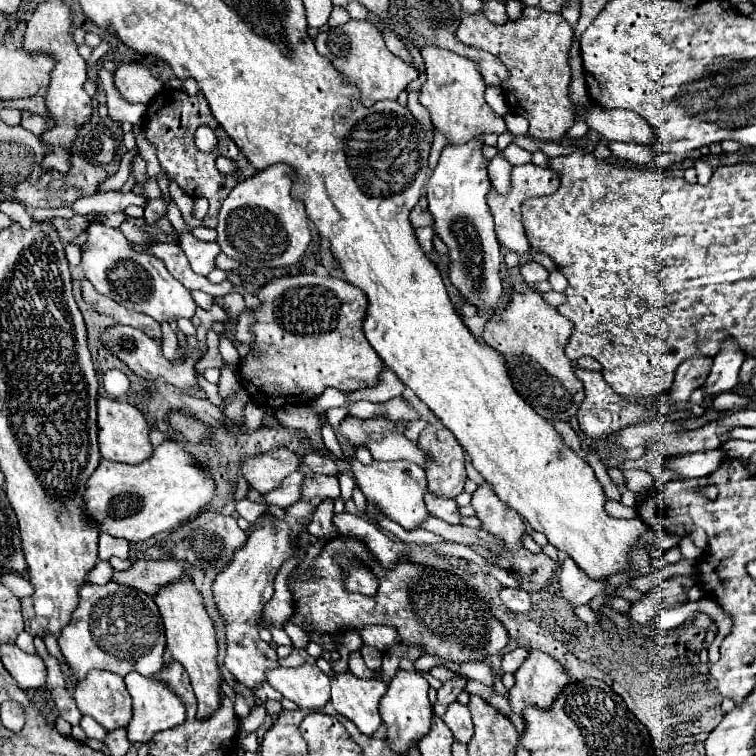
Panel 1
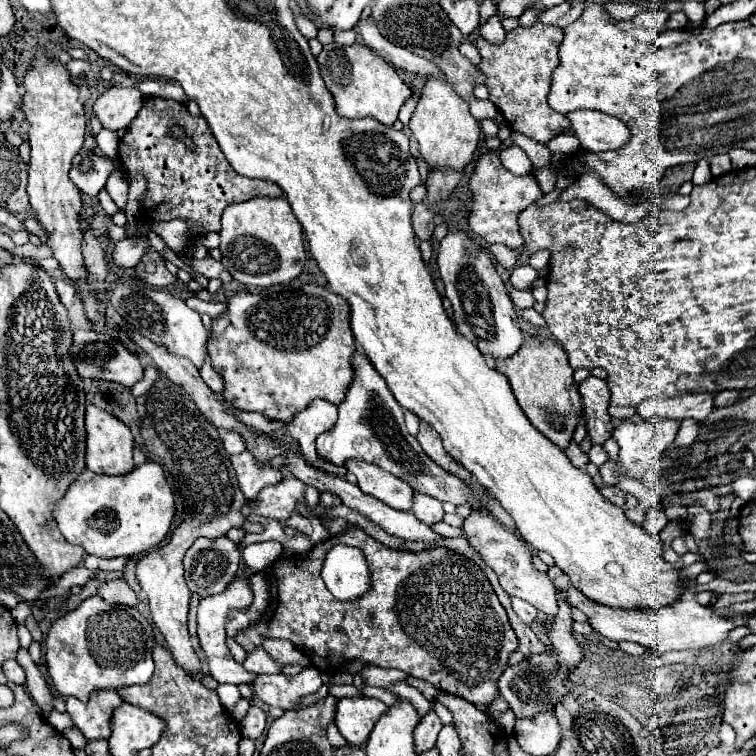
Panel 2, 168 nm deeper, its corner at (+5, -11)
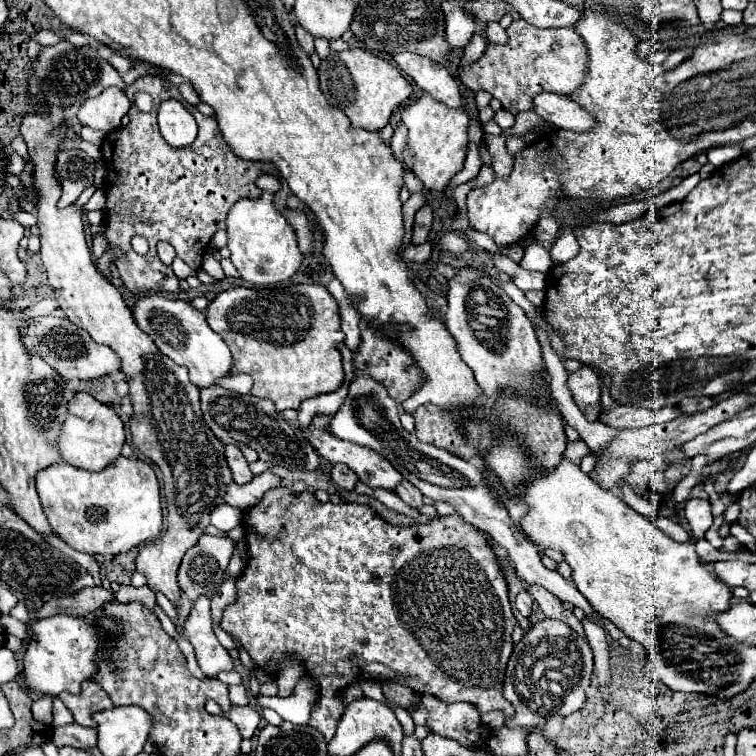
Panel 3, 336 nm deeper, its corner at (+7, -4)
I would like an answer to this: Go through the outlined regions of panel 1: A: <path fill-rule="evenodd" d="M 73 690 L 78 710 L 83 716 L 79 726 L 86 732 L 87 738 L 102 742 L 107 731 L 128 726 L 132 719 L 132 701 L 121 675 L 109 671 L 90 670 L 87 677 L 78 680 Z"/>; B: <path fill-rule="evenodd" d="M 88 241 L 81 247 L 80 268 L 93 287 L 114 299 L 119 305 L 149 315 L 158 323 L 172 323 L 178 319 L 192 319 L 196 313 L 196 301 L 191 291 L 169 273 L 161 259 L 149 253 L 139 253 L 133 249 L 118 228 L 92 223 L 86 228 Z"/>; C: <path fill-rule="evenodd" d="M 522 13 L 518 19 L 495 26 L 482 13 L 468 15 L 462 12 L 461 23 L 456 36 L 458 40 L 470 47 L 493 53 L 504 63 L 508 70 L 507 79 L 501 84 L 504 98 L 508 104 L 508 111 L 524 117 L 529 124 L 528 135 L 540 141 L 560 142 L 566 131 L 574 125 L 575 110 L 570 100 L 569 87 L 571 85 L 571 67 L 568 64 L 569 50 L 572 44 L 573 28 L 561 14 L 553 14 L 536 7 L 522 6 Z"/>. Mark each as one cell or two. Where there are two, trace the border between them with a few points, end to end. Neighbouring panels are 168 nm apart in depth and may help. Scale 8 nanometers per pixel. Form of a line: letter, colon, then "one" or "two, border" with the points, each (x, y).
A: two, border (83, 716), (91, 716), (106, 731)
B: one
C: one

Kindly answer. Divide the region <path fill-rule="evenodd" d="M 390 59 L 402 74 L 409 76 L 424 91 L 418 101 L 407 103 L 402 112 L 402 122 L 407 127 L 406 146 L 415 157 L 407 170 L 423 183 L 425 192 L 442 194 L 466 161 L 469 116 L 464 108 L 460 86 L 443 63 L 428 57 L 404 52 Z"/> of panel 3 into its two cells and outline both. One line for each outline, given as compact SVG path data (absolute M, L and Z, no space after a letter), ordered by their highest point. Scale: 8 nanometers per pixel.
M413 52L398 53L390 59L402 74L409 76L432 99L448 109L464 108L460 86L443 63Z
M423 93L418 101L407 103L402 112L407 127L406 146L413 153L413 163L407 168L423 183L429 194L444 193L456 173L464 167L468 145L469 116L466 108L448 109L446 105Z

